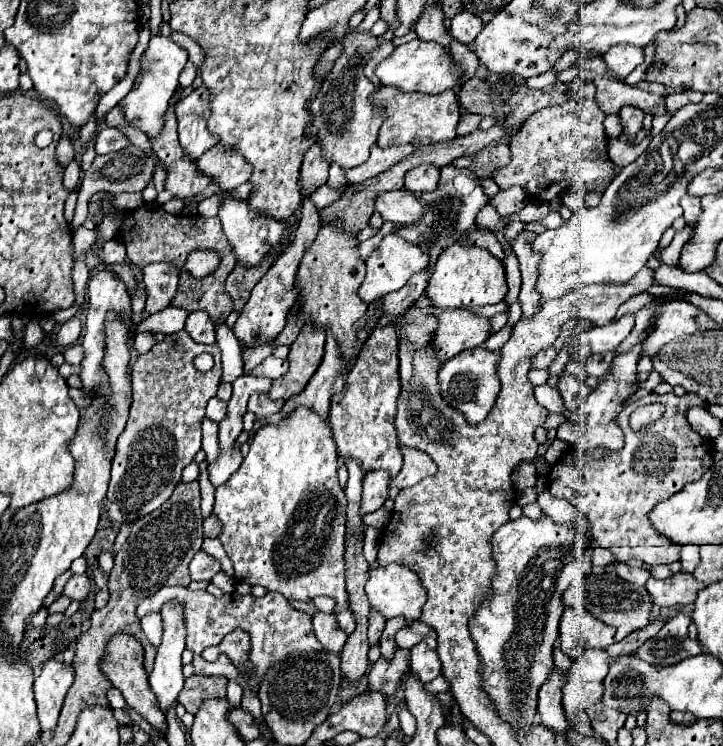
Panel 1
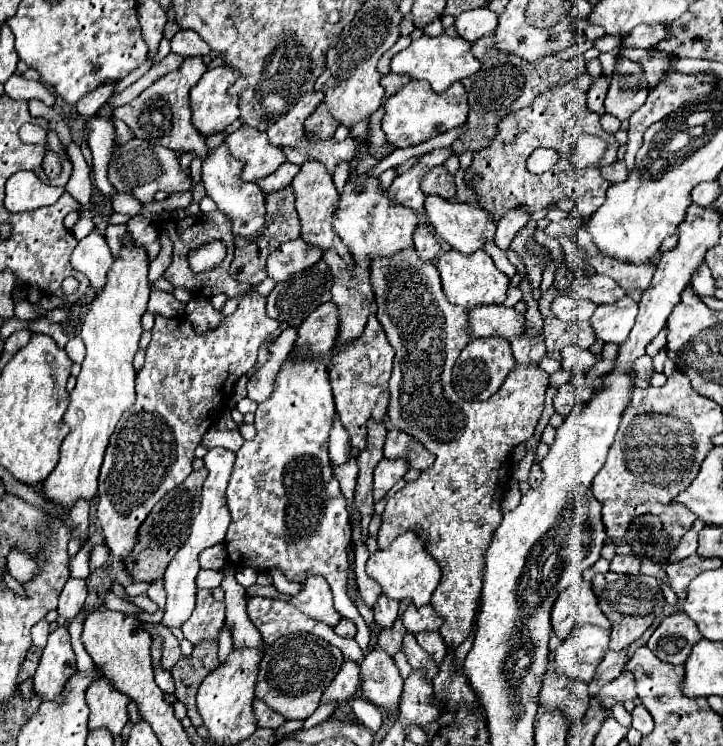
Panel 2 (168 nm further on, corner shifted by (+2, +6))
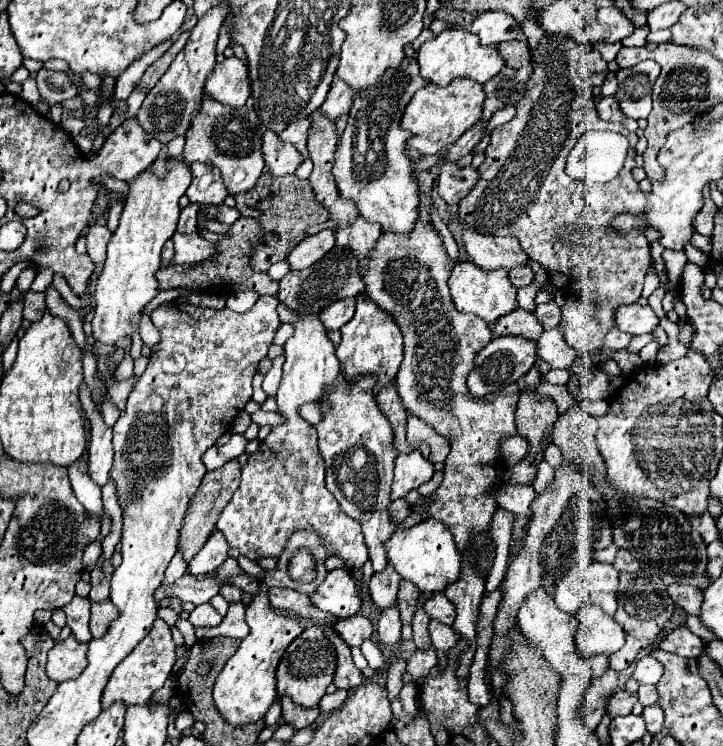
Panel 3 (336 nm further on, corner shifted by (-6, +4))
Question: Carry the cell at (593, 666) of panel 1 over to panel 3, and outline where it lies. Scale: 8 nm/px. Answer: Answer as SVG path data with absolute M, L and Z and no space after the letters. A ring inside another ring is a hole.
M584 604L576 616L576 652L590 658L598 654L614 654L624 646L624 630L598 606Z

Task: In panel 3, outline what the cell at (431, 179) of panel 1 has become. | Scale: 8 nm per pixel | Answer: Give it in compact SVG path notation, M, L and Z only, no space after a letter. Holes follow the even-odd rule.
M442 164L436 180L438 194L446 200L446 204L458 204L472 190L476 180L478 172L472 166L460 168L458 164Z

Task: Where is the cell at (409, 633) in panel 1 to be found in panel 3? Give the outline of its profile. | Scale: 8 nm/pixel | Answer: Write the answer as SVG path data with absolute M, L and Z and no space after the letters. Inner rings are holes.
M434 594L432 598L428 598L424 608L426 608L426 614L430 616L430 620L438 620L438 622L442 622L446 626L454 624L456 608L444 594Z

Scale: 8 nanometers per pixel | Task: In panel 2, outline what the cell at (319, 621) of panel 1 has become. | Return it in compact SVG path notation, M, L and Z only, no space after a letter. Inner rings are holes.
M310 576L304 584L300 594L292 596L292 606L296 606L300 612L308 614L310 618L316 618L320 622L326 622L328 626L336 626L342 618L340 612L336 612L332 602L332 592L328 582L322 576Z

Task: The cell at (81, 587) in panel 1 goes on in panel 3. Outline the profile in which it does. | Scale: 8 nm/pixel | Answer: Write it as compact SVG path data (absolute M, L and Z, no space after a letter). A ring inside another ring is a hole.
M74 596L66 606L64 606L68 626L72 628L72 634L80 642L90 642L92 634L88 630L88 620L90 620L90 600L82 596Z

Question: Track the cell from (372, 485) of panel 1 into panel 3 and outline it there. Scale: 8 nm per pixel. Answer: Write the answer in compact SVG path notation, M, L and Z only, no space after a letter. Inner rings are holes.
M414 450L410 454L398 454L394 462L392 500L402 498L410 490L416 490L422 482L428 482L432 474L434 474L432 462L426 460L420 450Z

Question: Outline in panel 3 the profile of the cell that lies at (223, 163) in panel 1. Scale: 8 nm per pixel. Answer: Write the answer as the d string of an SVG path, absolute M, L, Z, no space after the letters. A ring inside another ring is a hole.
M266 130L262 136L262 156L270 176L294 174L304 160L292 144L280 142L280 138L272 130Z

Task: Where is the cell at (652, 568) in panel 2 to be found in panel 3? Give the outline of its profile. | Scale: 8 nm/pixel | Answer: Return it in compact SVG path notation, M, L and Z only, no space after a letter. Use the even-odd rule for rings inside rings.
M670 584L668 586L668 594L670 598L680 606L684 608L688 614L694 614L698 616L698 610L700 610L700 604L702 604L702 590L698 588L690 588L690 586L680 586L680 584Z

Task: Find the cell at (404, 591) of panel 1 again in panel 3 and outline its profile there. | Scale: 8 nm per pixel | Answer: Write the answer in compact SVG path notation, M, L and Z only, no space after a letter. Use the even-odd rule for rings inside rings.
M434 518L394 534L386 542L386 560L388 564L394 564L394 570L402 576L402 580L412 582L422 594L444 592L446 584L452 584L452 580L458 580L460 568L462 568L462 558L454 546L452 534L446 530L442 522Z

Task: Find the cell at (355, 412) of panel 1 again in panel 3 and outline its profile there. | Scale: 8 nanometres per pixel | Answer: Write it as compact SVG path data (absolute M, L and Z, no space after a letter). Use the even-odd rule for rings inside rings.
M358 296L356 314L348 324L342 326L340 332L342 332L342 342L338 344L336 354L348 380L356 380L362 374L376 374L378 382L374 390L380 390L386 384L394 382L402 362L402 332L390 314L380 310L372 300L364 300L362 296Z

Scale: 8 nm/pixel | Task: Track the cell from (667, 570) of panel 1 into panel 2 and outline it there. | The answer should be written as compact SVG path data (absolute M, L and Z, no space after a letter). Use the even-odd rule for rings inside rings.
M688 530L684 536L682 536L682 540L680 540L680 544L678 544L678 548L676 548L676 556L672 556L674 560L670 560L670 562L678 562L680 558L686 558L686 556L690 556L690 554L694 554L696 552L696 548L698 548L698 532L694 532L694 530Z

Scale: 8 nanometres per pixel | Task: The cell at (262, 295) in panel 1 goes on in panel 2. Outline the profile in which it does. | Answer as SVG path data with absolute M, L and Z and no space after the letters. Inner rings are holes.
M302 238L286 242L282 246L278 246L278 250L274 250L268 258L266 270L268 276L274 278L276 282L282 282L286 278L290 278L294 272L312 266L314 262L318 262L322 258L322 250L308 246Z

